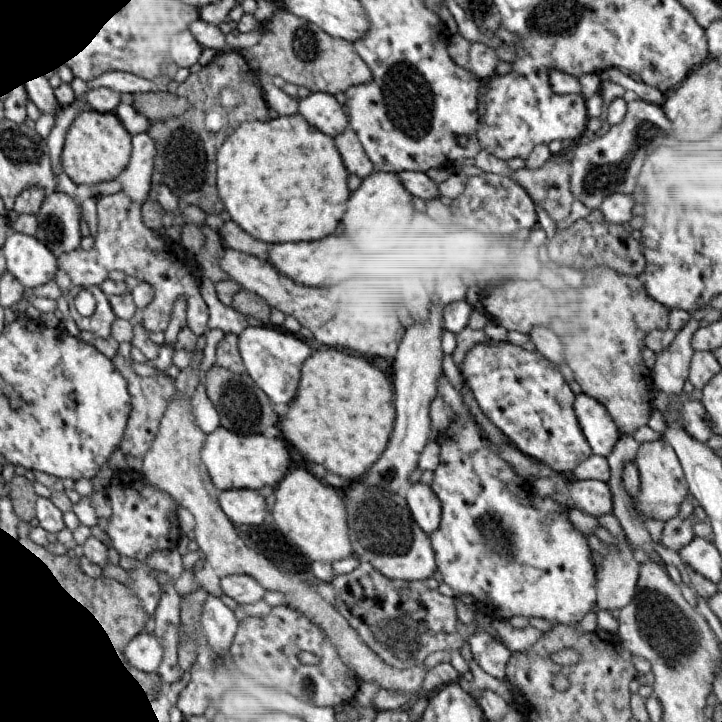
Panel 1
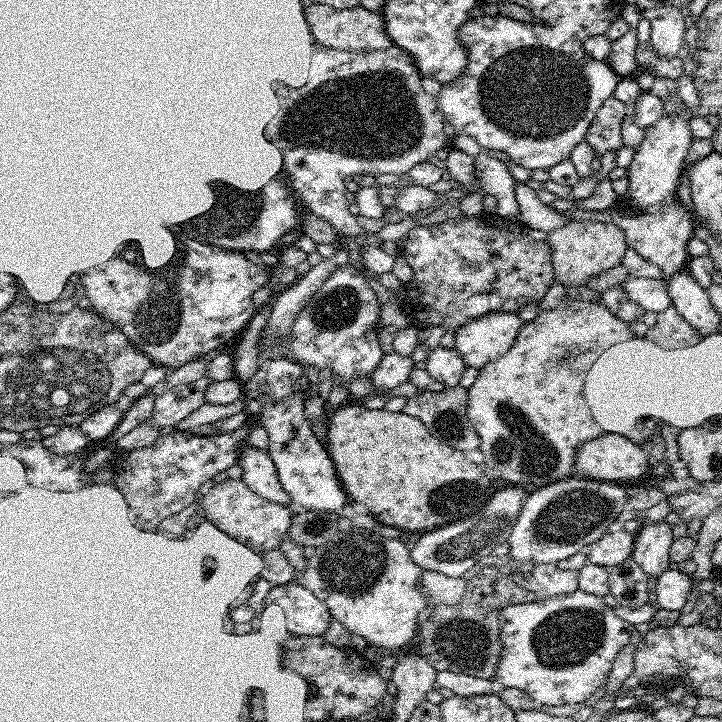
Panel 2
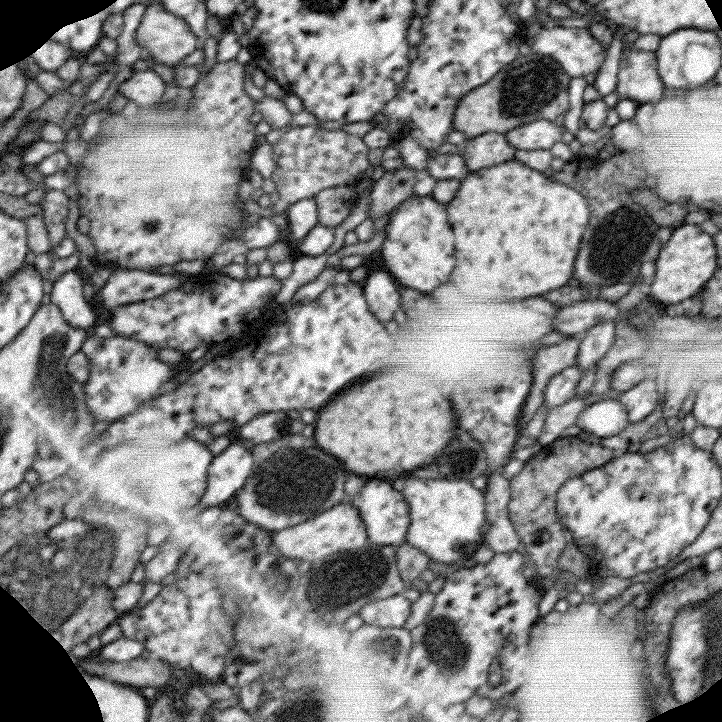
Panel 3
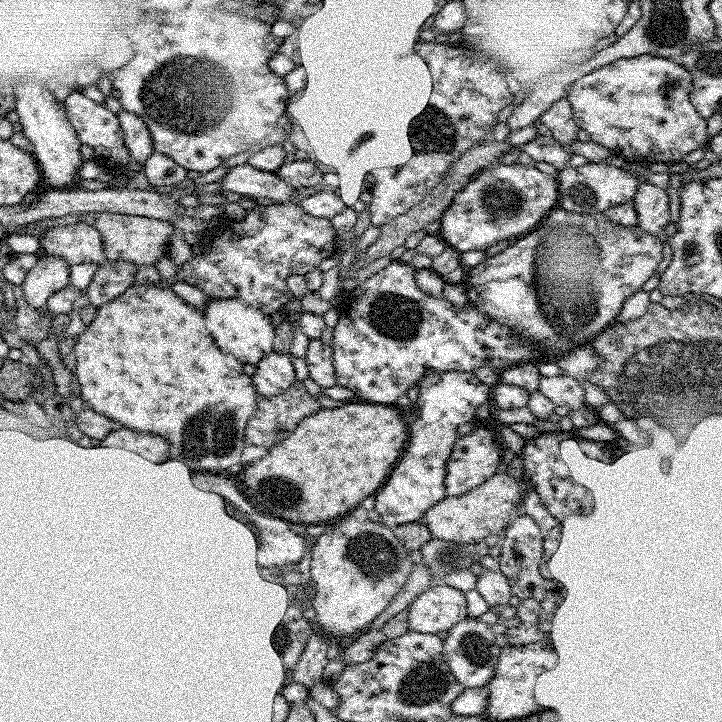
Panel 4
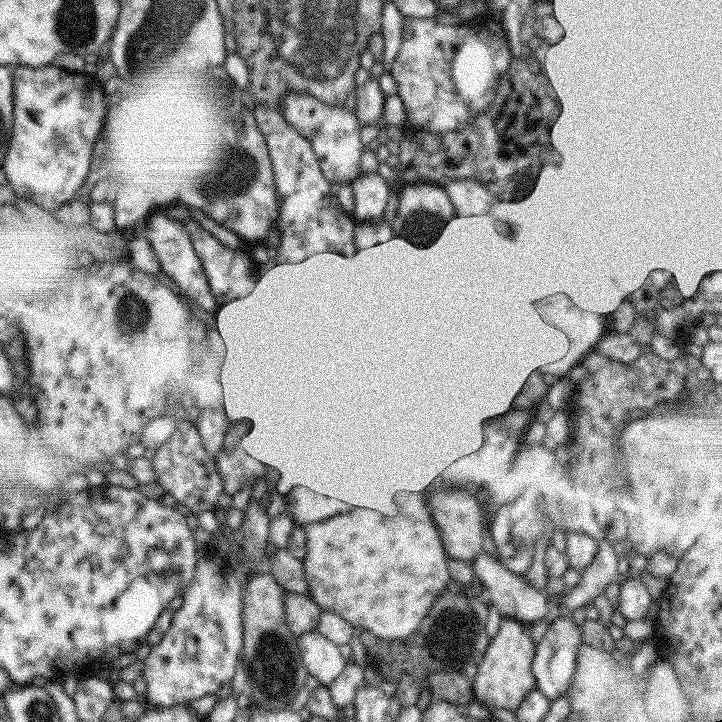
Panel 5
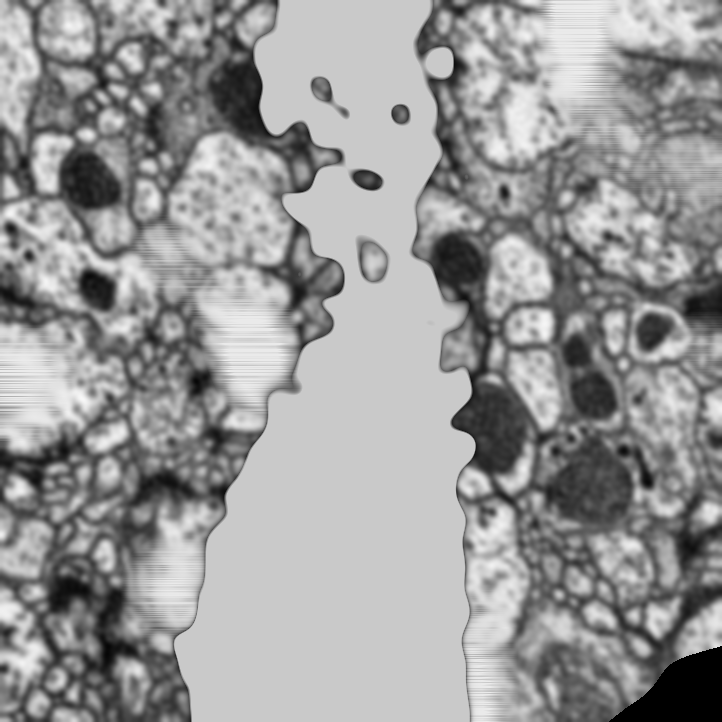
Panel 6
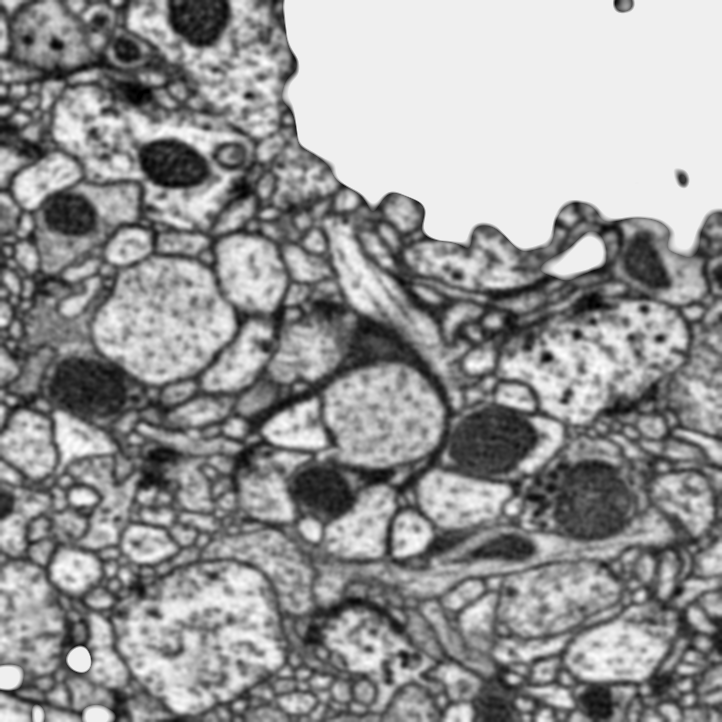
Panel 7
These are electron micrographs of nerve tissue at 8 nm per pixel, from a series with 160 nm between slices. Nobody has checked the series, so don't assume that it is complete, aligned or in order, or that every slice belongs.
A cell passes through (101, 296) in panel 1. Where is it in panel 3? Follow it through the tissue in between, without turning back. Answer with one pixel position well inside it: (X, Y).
(639, 402)

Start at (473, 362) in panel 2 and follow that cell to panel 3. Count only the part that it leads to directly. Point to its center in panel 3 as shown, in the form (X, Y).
(417, 251)

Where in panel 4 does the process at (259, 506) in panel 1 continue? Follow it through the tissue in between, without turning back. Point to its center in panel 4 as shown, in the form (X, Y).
(447, 399)

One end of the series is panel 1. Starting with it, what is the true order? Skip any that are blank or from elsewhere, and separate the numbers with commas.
1, 7, 6, 3, 5, 4, 2

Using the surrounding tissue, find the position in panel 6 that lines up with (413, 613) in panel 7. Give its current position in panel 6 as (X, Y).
(607, 285)

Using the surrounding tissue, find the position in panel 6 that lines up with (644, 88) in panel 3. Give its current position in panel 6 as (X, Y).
(94, 69)

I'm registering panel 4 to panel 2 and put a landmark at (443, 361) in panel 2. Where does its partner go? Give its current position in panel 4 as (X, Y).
(278, 361)

